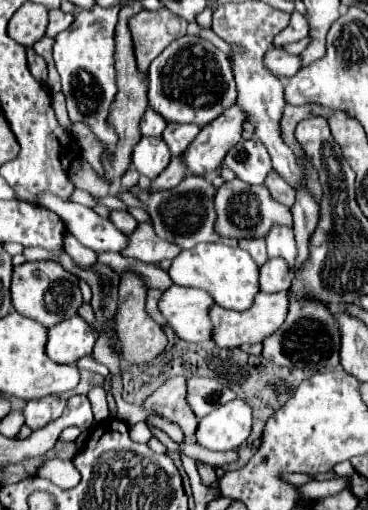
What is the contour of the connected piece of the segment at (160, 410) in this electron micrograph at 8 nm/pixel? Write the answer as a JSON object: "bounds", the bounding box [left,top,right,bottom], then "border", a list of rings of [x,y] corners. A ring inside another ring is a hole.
{"bounds":[142,377,198,437],"border":[[[172,377],[162,387],[158,387],[142,405],[146,411],[152,411],[184,431],[184,437],[192,437],[198,425],[198,419],[192,415],[186,403],[186,379]]]}

